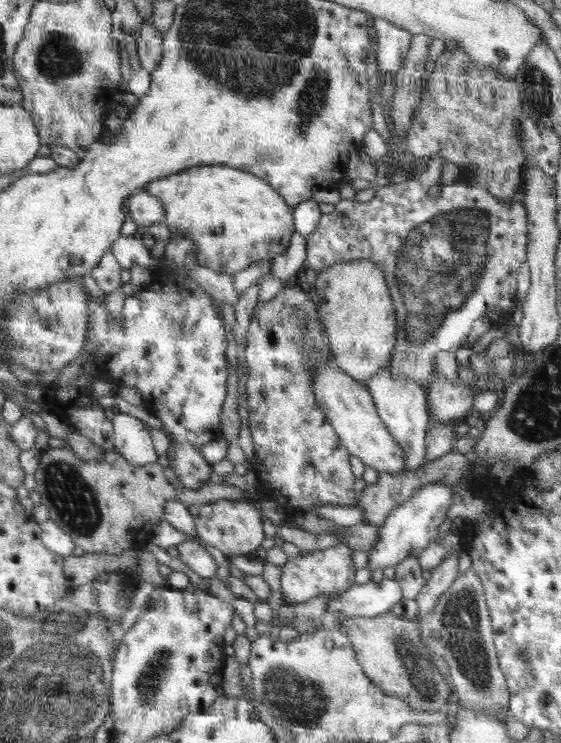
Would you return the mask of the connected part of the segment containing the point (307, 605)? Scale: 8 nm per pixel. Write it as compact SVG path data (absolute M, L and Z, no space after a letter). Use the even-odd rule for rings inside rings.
M342 592L320 593L316 597L304 602L292 602L282 599L278 617L273 618L272 625L288 626L298 630L299 634L312 634L322 627L322 614L326 610L326 604L330 598L336 598Z

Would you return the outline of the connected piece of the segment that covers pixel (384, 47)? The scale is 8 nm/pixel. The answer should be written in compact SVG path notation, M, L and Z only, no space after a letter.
M375 19L374 28L378 42L376 58L383 75L380 84L384 84L386 73L396 74L402 67L411 45L412 33L384 19Z

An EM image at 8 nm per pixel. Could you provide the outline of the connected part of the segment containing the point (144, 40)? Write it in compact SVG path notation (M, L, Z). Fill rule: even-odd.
M148 21L144 22L138 30L137 55L142 63L142 68L151 74L161 64L165 36Z

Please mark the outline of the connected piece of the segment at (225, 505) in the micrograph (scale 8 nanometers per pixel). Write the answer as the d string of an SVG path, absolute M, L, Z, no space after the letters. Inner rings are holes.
M220 499L206 503L198 514L196 520L196 534L206 545L210 545L222 551L230 557L246 558L246 554L252 554L260 542L264 540L262 534L262 518L260 512L252 506L252 501L234 501L233 499Z

